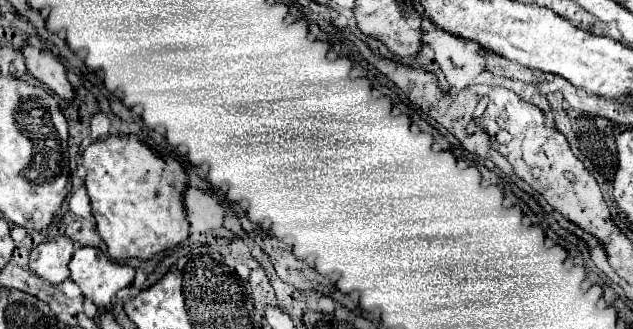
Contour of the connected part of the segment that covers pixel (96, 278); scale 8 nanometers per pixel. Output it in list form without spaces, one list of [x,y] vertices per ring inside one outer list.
[[[76,247],[70,261],[70,277],[100,309],[108,307],[112,297],[134,281],[134,269],[110,261],[96,247]]]

